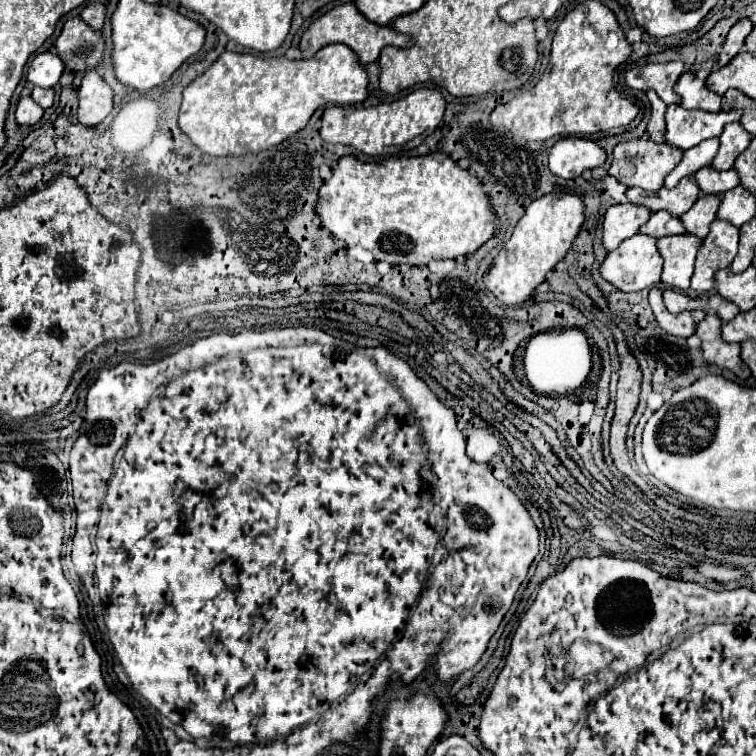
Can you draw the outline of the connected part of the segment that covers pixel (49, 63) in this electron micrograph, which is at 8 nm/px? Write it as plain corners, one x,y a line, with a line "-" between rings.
41,52
31,60
27,70
27,80
39,88
53,88
59,82
63,70
65,66
57,54

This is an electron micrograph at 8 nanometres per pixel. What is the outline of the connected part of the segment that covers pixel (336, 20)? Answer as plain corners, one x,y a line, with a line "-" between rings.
345,2
345,4
335,6
333,10
329,10
327,14
323,14
321,18
317,18
317,20
303,32
301,42
299,42
299,50
301,50
303,58
311,58
311,56
313,56
317,50
321,50
323,46
333,44
333,42
341,42
341,44
349,46
349,48
357,54
357,58
359,58
359,62
361,62
363,66
367,66
367,64
375,62
375,60
379,58
379,52
381,52
383,46
389,46
389,44
391,44
391,46
405,46
405,44
409,44
407,40
409,40
407,36
391,30
389,26
379,26
379,24
373,24
373,22
365,20
365,18
359,14
359,10
355,8
353,2

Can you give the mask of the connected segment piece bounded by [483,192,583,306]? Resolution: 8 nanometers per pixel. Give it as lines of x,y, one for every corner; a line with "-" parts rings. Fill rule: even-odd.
551,192
533,200
523,218
517,222
513,236
505,242
503,250
491,264
491,270
483,276
483,282
495,298
507,306
515,306
525,302
533,290
545,280
545,274
553,270
553,266
565,258
571,242
579,234
583,224
583,202
579,196

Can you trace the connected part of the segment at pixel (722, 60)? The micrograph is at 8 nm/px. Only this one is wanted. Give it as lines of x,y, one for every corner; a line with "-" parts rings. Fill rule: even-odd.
741,18
737,24
733,24
733,28
729,30
727,40
723,44
723,52
719,54
719,66
729,64
729,60
741,52
743,42
751,34
751,30
753,30
753,24
749,22
749,18

